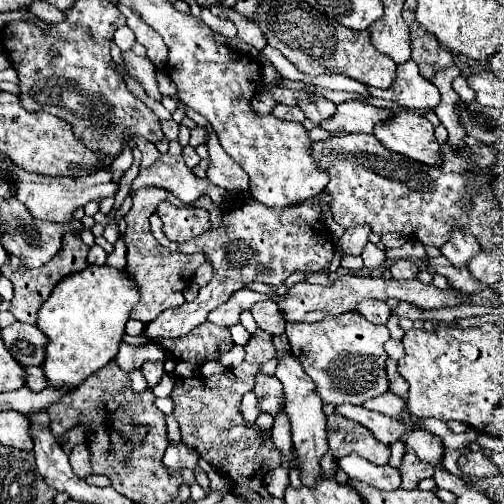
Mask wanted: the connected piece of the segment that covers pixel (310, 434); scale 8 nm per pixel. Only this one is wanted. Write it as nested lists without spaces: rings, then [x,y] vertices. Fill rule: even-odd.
[[[284,351],[282,355],[276,355],[278,359],[278,367],[276,367],[276,377],[282,381],[284,391],[286,391],[286,399],[288,399],[288,407],[286,413],[290,417],[290,425],[292,425],[292,443],[294,443],[294,453],[298,459],[298,469],[300,469],[300,481],[306,487],[316,487],[322,473],[320,473],[320,463],[322,457],[328,453],[328,437],[326,437],[326,415],[322,411],[322,401],[314,391],[314,383],[312,379],[304,373],[304,369],[300,367],[300,363],[296,361],[296,357],[290,351]]]

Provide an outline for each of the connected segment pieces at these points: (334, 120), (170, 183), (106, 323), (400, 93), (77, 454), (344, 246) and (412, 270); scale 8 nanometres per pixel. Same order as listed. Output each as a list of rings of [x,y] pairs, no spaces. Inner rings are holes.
[[[344,101],[336,105],[336,113],[330,119],[324,119],[320,127],[328,133],[372,133],[374,125],[388,119],[390,115],[390,109],[374,107],[366,101]]]
[[[172,143],[170,149],[154,163],[154,167],[140,171],[140,175],[132,183],[132,191],[150,185],[164,187],[170,193],[174,193],[178,199],[182,199],[182,203],[186,205],[194,203],[194,199],[198,199],[200,195],[212,197],[214,203],[222,203],[224,199],[228,199],[226,189],[216,187],[208,179],[198,179],[192,175],[192,171],[186,167],[184,159],[180,157],[180,147],[182,145]]]
[[[90,265],[76,275],[62,279],[50,299],[44,301],[40,309],[38,327],[50,339],[44,359],[44,375],[48,377],[50,387],[78,387],[86,377],[96,373],[100,367],[108,365],[126,335],[126,323],[130,311],[140,301],[138,287],[126,269],[116,269],[110,265]]]
[[[412,59],[398,65],[398,75],[392,87],[376,89],[376,87],[367,86],[367,89],[368,93],[374,97],[394,101],[408,109],[434,109],[440,103],[440,93],[430,81],[426,81],[420,75],[418,65]]]
[[[74,445],[68,453],[68,461],[72,465],[74,475],[78,475],[80,479],[86,479],[90,475],[90,451],[86,445]]]
[[[354,227],[352,231],[346,231],[338,239],[338,247],[342,251],[342,257],[346,255],[360,255],[364,249],[364,243],[368,243],[368,227]]]
[[[400,259],[390,265],[390,273],[394,279],[416,279],[418,271],[420,271],[418,265],[410,259]]]

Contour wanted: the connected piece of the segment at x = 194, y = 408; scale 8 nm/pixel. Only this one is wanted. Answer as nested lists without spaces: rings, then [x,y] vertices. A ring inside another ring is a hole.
[[[258,329],[244,345],[244,351],[244,363],[234,369],[226,369],[224,373],[212,377],[174,377],[174,389],[170,393],[170,399],[174,401],[174,417],[180,423],[184,443],[196,447],[196,451],[218,473],[226,473],[234,485],[256,479],[280,463],[280,453],[272,441],[266,439],[264,443],[258,443],[258,427],[246,425],[238,413],[243,395],[255,386],[260,365],[276,355],[272,335]]]

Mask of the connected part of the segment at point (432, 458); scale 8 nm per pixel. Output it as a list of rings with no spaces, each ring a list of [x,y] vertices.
[[[402,417],[400,421],[414,427],[412,433],[406,433],[406,435],[402,437],[402,441],[406,443],[406,449],[408,449],[408,451],[414,451],[422,461],[428,461],[428,463],[436,465],[436,463],[444,457],[442,439],[440,439],[438,435],[434,435],[434,433],[428,433],[428,431],[420,429],[418,425],[410,423],[410,421],[404,419],[404,417]]]

